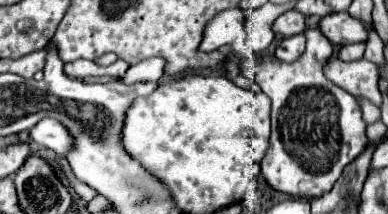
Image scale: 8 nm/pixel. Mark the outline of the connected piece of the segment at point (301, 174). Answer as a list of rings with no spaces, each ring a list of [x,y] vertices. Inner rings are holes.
[[[306,28],[304,38],[306,52],[296,62],[286,64],[274,55],[250,54],[242,64],[242,72],[258,82],[262,92],[272,100],[270,148],[262,158],[264,178],[274,190],[290,196],[318,198],[332,188],[344,166],[364,150],[368,138],[364,136],[366,124],[356,98],[322,74],[322,64],[334,52],[332,42],[322,38],[316,28]]]

